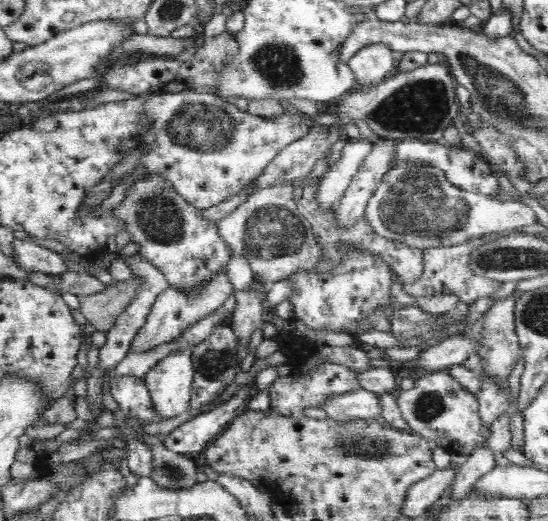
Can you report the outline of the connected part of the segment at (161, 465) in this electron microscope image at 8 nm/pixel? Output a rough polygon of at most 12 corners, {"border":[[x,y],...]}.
{"border":[[157,436],[151,447],[152,476],[163,488],[199,486],[195,457],[171,452]]}

